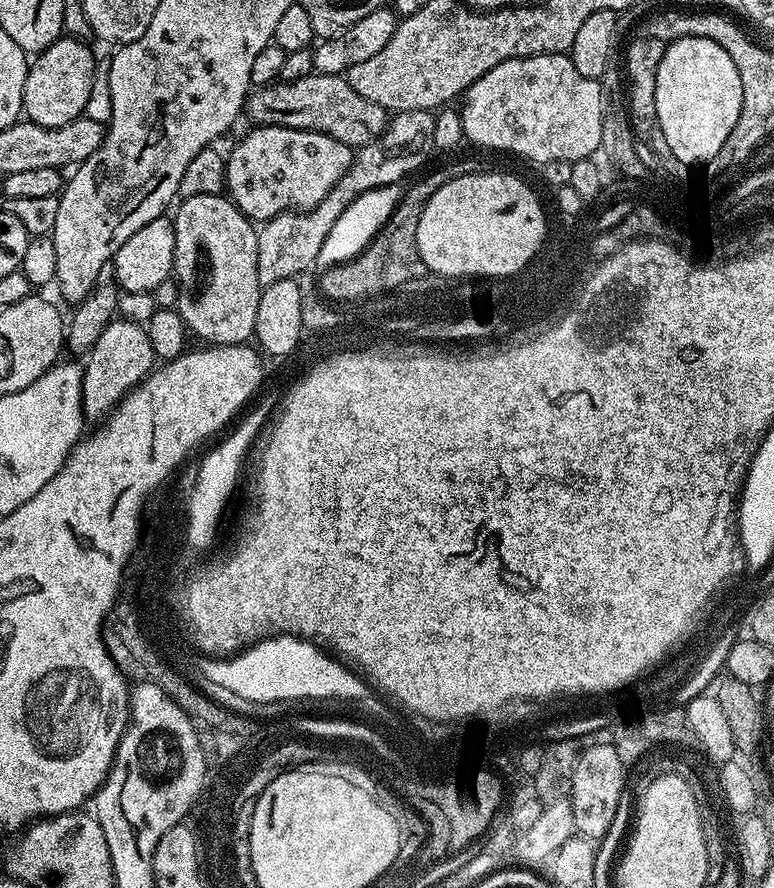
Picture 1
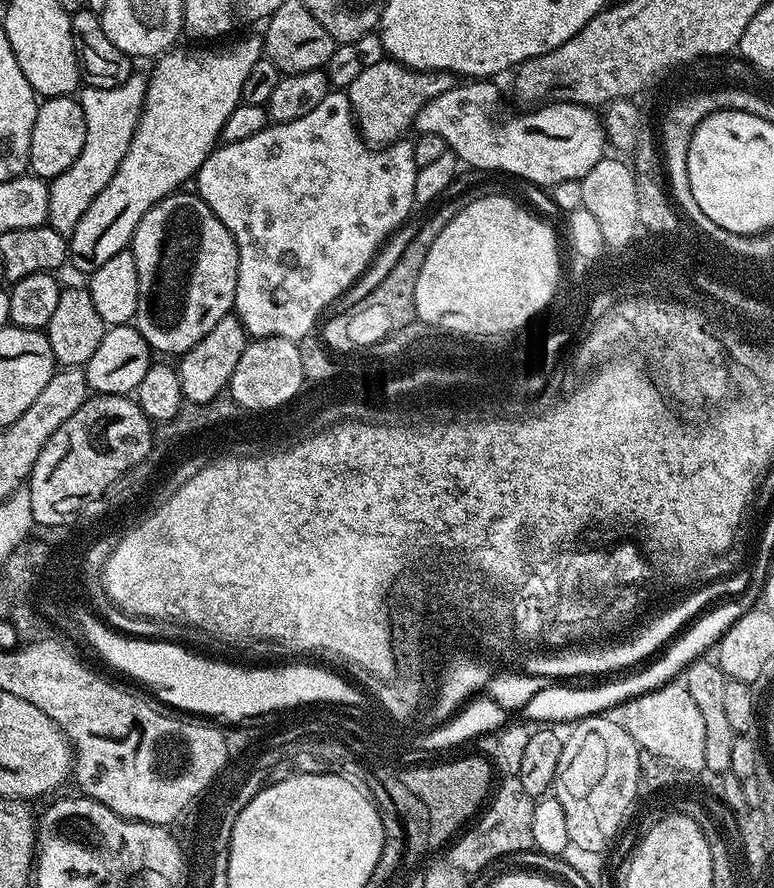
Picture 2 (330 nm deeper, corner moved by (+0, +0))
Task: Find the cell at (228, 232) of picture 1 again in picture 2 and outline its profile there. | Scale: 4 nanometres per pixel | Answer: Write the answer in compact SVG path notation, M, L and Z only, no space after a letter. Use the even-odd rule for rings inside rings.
M177 190L138 222L130 250L138 266L138 310L134 321L152 350L183 354L233 311L238 282L238 246L199 194Z

